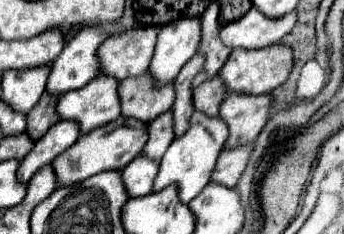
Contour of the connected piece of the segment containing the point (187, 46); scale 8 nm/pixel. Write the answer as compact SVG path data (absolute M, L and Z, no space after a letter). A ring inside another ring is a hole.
M181 18L181 22L171 22L169 26L159 28L155 54L149 66L149 72L155 76L157 84L161 86L175 80L179 70L185 66L185 62L197 52L199 44L201 44L201 18Z

